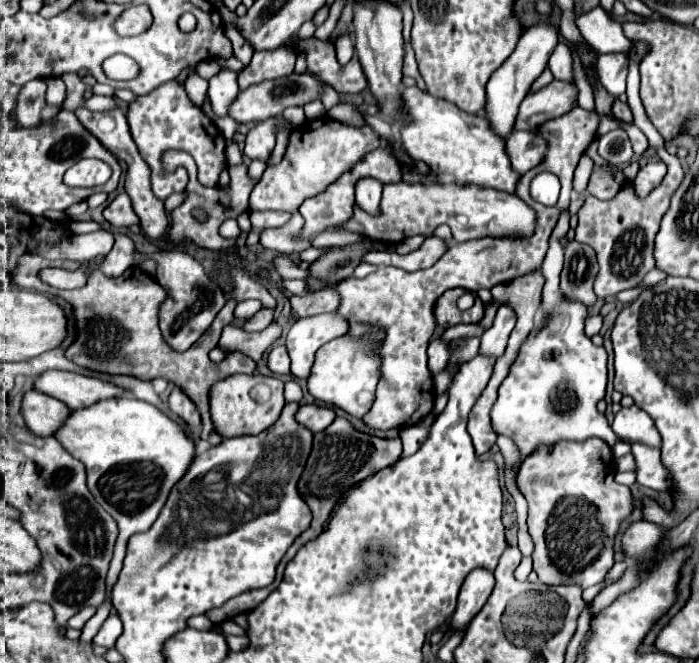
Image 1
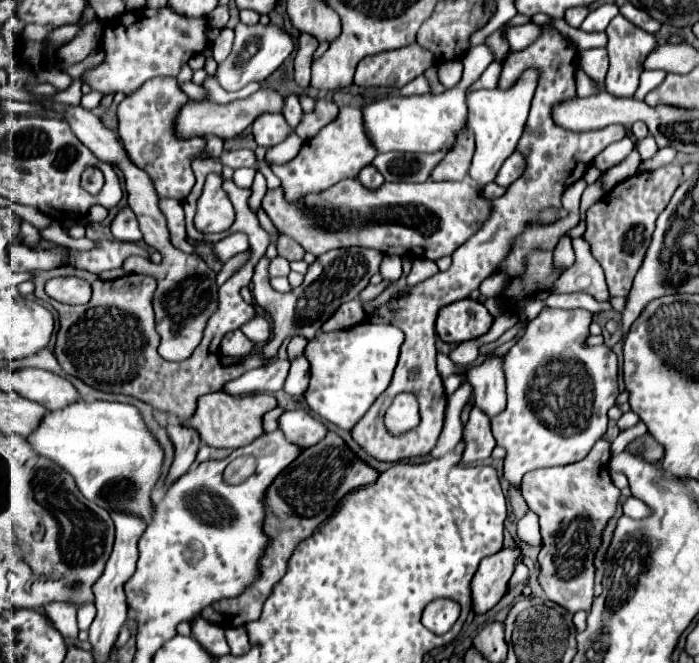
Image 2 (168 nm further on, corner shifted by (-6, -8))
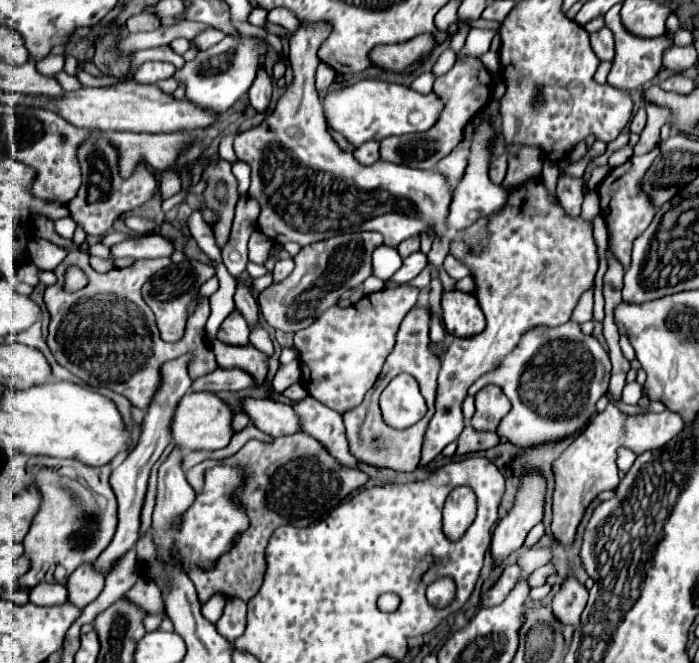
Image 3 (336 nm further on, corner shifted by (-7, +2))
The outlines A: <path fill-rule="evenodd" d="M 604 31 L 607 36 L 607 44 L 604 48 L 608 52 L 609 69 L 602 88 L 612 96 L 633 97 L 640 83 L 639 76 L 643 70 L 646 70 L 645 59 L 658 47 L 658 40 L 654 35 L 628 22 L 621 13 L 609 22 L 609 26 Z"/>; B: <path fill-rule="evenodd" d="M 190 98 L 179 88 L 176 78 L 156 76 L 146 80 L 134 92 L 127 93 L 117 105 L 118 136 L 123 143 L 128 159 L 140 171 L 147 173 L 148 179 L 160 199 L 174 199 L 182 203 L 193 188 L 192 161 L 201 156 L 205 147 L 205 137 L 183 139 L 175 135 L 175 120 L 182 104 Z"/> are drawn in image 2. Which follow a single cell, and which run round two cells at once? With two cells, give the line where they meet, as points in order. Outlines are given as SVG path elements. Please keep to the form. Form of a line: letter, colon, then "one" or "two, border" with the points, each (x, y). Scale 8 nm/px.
A: one
B: one

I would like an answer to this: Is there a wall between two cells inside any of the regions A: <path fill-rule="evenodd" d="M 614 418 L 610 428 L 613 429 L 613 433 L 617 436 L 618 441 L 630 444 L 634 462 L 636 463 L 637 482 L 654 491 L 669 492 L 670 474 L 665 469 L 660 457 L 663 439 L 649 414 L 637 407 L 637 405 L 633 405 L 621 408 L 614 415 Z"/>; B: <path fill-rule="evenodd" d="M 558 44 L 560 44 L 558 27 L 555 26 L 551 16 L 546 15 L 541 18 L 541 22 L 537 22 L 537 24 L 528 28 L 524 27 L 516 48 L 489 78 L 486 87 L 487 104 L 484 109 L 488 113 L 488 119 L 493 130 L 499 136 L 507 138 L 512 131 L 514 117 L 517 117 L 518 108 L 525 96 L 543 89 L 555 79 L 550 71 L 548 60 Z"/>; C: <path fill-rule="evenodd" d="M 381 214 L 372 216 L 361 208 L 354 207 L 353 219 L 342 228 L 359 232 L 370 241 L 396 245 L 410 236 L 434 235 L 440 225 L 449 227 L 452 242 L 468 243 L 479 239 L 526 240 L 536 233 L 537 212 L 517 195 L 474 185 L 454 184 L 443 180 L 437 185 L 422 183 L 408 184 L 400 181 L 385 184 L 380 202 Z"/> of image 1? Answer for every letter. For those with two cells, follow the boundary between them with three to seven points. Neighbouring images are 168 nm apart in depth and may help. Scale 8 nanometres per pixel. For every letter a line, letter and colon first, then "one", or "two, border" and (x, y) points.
A: two, border (630, 445), (632, 443), (643, 443), (648, 447), (659, 449)
B: two, border (548, 66), (529, 86), (528, 93)
C: one

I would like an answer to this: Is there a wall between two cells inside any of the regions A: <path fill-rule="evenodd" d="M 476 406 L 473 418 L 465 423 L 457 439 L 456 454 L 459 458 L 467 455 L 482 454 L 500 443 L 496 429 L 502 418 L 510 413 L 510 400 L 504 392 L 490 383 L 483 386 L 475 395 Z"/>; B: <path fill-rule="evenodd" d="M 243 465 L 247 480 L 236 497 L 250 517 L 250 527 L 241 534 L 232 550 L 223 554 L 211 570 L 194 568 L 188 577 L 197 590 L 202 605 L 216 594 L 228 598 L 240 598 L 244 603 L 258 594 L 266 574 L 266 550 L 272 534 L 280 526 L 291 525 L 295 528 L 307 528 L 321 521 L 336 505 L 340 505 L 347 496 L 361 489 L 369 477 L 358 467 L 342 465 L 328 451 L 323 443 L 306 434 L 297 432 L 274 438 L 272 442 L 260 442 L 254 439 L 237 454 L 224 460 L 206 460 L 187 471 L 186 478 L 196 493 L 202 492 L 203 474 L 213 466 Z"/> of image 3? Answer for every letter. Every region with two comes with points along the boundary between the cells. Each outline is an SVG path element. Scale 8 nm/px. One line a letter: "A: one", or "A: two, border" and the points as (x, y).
A: two, border (468, 423), (475, 429), (495, 431)
B: one

